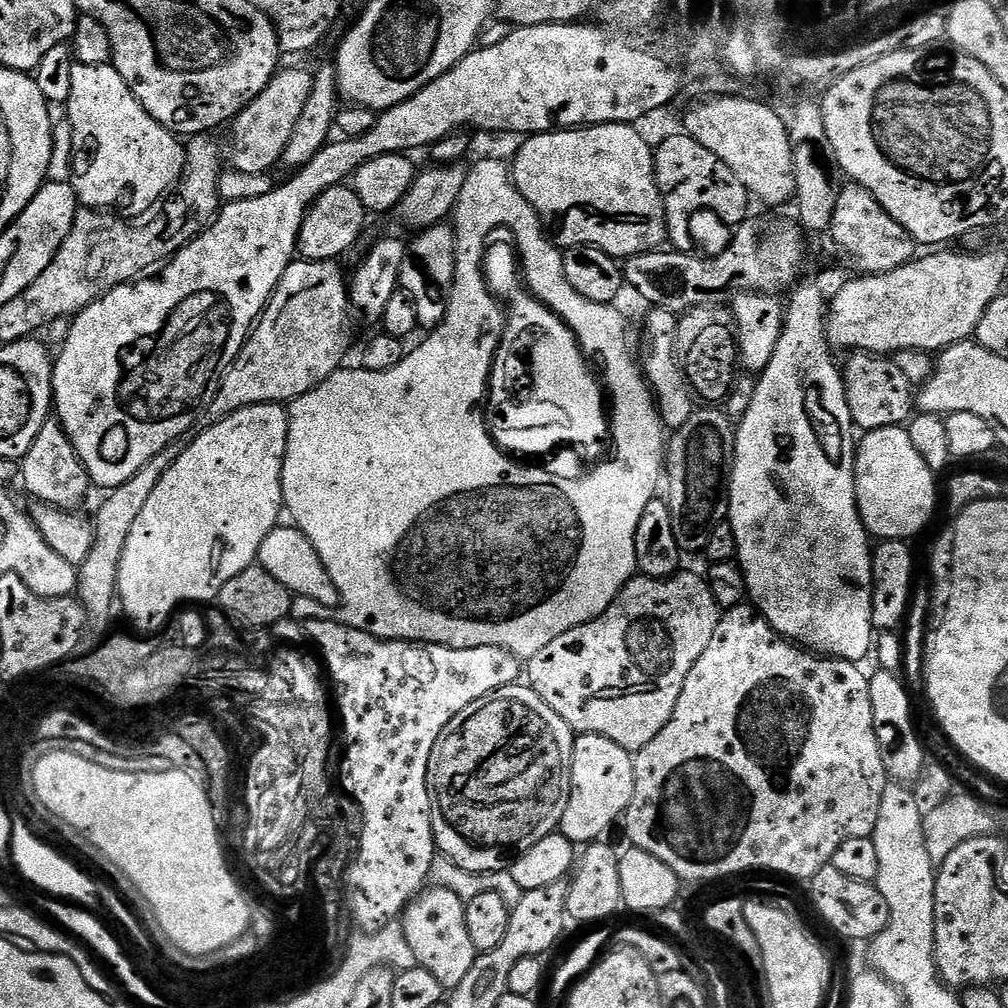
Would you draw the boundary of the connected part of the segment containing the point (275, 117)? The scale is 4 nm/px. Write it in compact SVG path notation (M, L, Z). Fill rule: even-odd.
M277 71L271 82L265 86L252 99L242 111L237 112L231 121L232 128L232 164L231 167L246 176L264 176L268 174L275 164L279 165L284 159L286 142L290 142L290 134L294 134L294 126L302 115L302 109L306 106L306 98L310 98L310 86L312 85L312 72L284 72Z

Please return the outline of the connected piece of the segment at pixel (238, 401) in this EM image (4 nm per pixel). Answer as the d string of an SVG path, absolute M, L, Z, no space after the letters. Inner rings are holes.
M296 258L286 266L280 284L272 291L271 300L249 332L248 341L228 367L228 373L220 380L214 398L200 413L198 424L201 429L214 426L230 414L255 404L287 405L326 382L330 374L340 371L352 348L353 313L350 311L350 284L346 279L346 272L344 276L338 265L336 260Z

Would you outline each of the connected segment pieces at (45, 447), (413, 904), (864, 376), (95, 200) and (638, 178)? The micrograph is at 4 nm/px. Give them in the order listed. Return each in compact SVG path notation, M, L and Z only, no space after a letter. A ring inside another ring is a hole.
M50 418L38 430L38 438L34 438L34 446L24 455L22 461L22 481L24 488L29 492L29 497L41 500L43 504L53 504L55 508L66 508L69 510L79 509L84 495L90 489L88 472L84 464L78 458L66 430L60 421Z
M432 886L413 897L402 913L405 940L414 952L417 965L434 974L446 990L456 988L466 978L478 955L466 931L464 905L464 900L448 888Z
M856 350L849 356L842 364L842 375L853 425L861 433L907 425L914 415L914 385L898 370L895 359L867 350Z
M73 63L70 70L70 98L66 119L73 132L72 188L85 208L98 208L125 218L141 216L150 206L161 203L173 191L184 172L185 145L175 132L154 122L150 114L134 98L130 86L122 82L122 74L111 64L86 66Z
M590 124L579 128L566 128L551 132L537 132L529 135L528 140L516 152L516 157L510 160L510 179L516 185L516 189L530 202L530 206L536 211L536 217L540 219L540 225L550 237L553 244L561 249L577 248L583 244L589 244L595 248L606 250L606 254L617 258L637 256L643 252L655 252L665 247L668 240L668 223L664 217L664 200L660 196L660 188L656 184L656 161L654 159L653 145L648 145L642 137L636 133L637 129L630 124Z

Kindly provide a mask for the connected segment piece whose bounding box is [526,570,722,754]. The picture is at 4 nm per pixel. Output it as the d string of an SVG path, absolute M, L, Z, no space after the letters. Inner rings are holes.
M681 570L664 580L637 575L625 584L609 608L600 616L587 620L574 630L566 630L550 646L542 646L526 664L526 680L530 687L577 733L596 732L618 742L633 754L651 742L670 722L674 706L682 694L682 686L702 650L706 650L718 626L722 610L710 594L703 575Z

